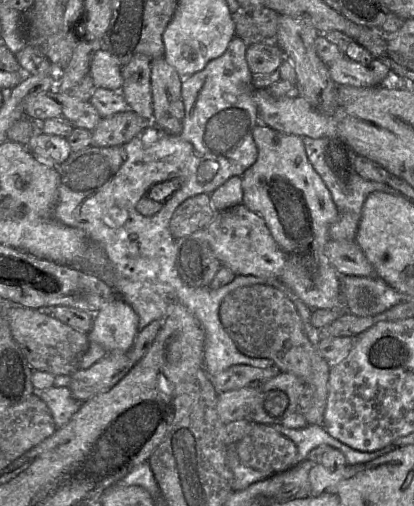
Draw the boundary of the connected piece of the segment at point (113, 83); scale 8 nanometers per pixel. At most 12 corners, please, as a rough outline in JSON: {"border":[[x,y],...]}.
{"border":[[97,50],[89,74],[96,88],[121,92],[121,67]]}

